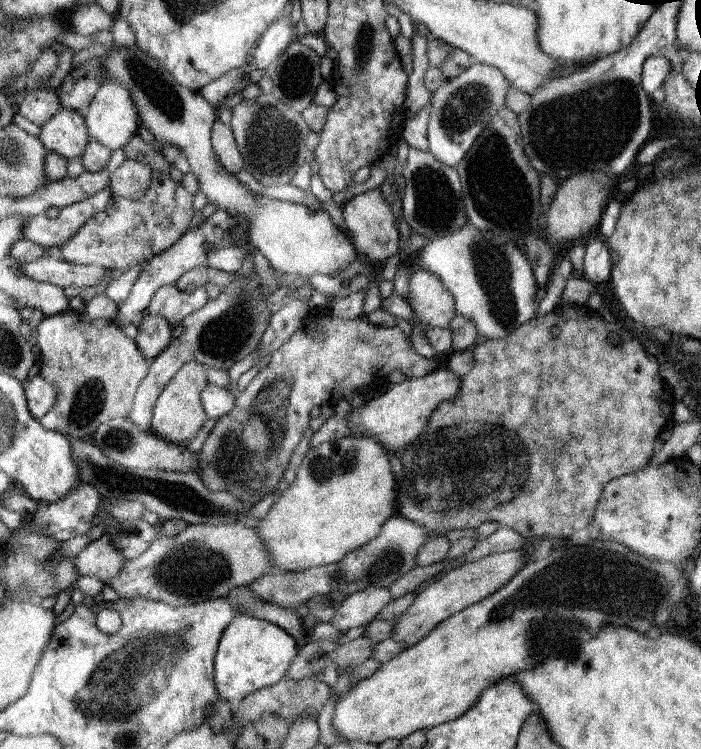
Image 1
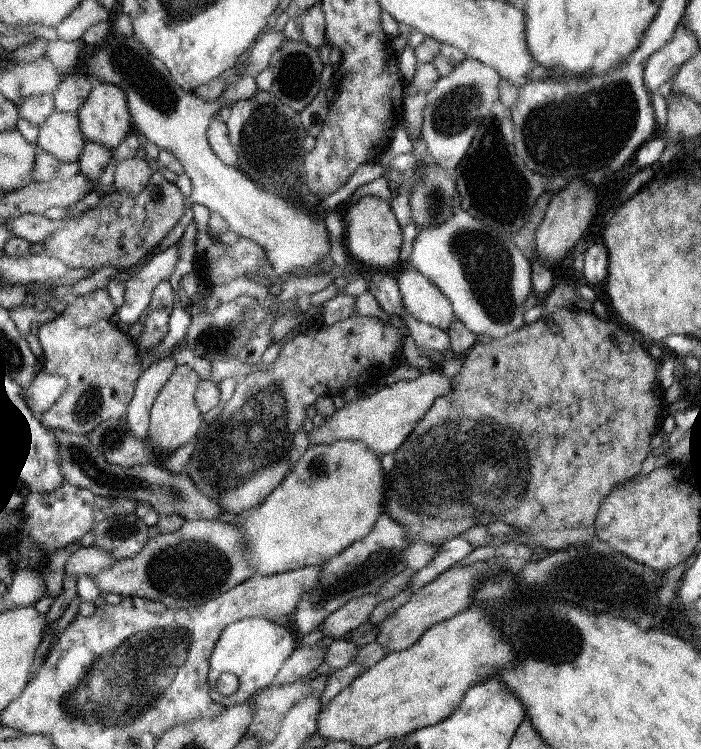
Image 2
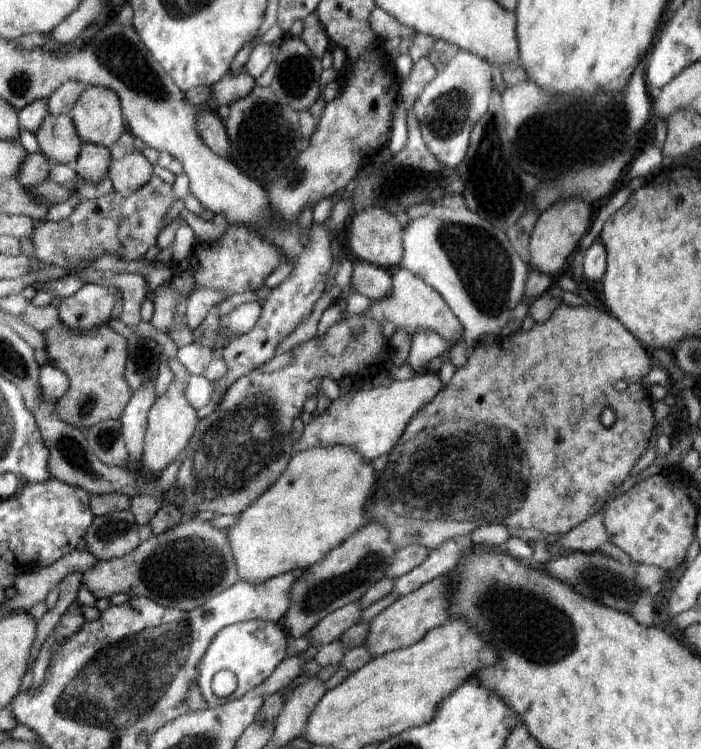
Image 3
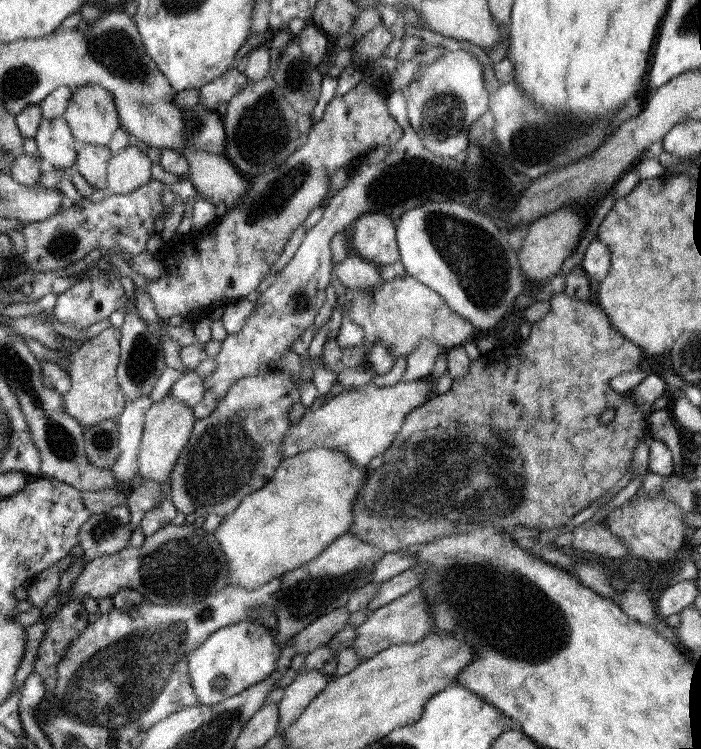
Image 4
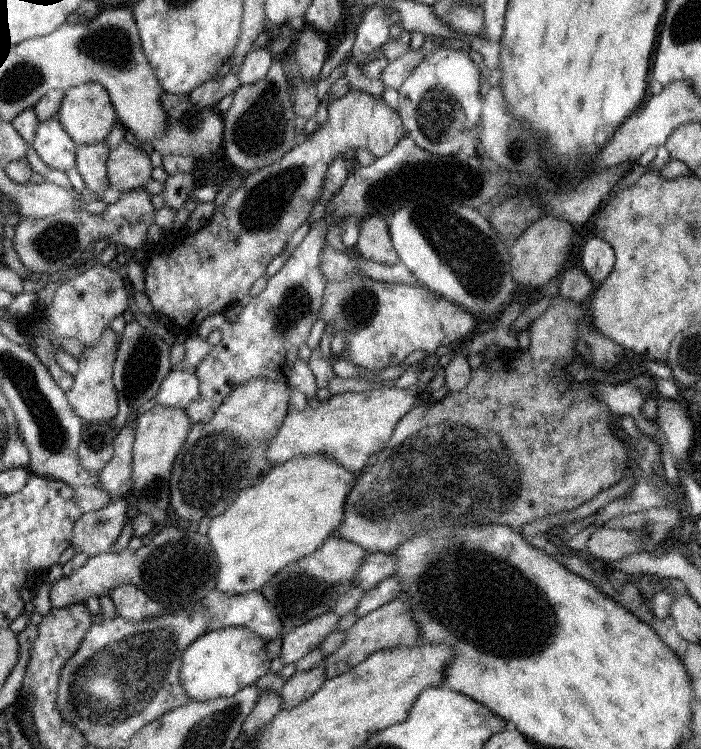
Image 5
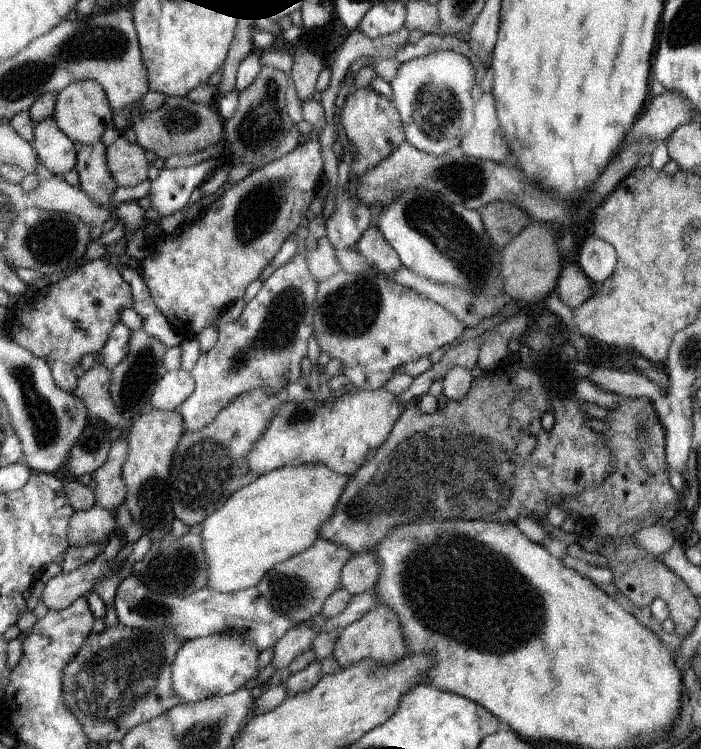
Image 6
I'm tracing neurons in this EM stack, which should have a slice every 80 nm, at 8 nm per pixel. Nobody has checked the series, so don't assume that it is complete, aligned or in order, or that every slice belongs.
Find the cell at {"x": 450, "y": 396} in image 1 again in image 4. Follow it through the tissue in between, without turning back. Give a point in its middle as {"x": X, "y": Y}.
{"x": 363, "y": 422}

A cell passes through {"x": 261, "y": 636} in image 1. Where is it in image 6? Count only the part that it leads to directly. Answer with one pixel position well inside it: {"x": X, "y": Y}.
{"x": 219, "y": 665}

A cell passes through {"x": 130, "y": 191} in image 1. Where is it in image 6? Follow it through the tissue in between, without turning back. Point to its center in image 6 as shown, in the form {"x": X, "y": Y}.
{"x": 127, "y": 160}

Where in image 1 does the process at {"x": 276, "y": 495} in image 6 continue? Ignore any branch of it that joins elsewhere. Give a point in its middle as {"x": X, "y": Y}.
{"x": 344, "y": 493}

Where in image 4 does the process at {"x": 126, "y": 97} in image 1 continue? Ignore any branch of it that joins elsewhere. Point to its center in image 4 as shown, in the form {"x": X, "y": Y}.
{"x": 92, "y": 111}

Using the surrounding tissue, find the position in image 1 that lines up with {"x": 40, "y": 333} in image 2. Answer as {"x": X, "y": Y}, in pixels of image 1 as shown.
{"x": 40, "y": 333}

